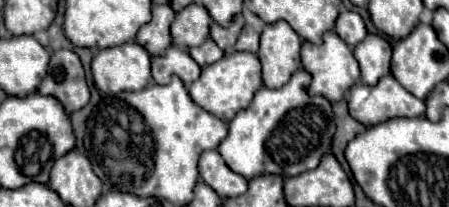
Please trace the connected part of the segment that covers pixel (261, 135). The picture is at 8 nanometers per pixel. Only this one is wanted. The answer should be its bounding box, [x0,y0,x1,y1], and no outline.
[219,68,335,180]

